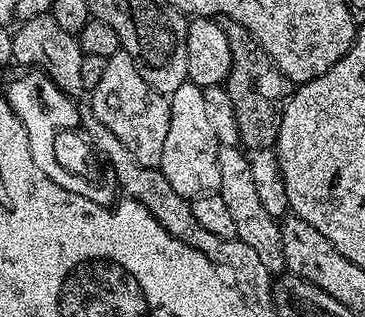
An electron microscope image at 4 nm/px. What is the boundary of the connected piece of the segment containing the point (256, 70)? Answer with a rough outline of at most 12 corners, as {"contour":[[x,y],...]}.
{"contour":[[226,19],[223,86],[241,144],[277,143],[291,82],[249,33]]}

